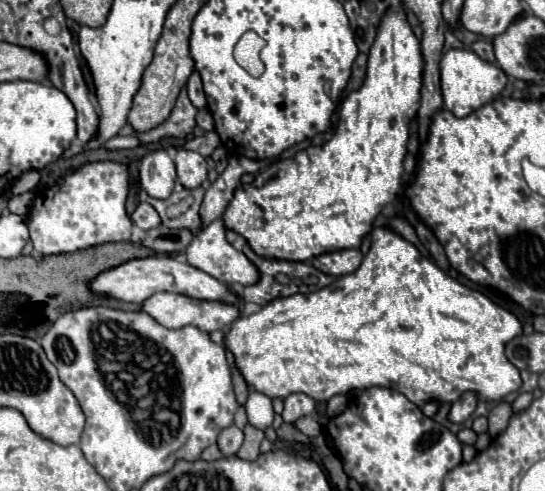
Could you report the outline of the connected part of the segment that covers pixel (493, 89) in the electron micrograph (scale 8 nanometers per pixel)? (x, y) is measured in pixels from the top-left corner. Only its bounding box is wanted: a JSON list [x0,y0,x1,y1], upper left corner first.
[440,49,506,117]

